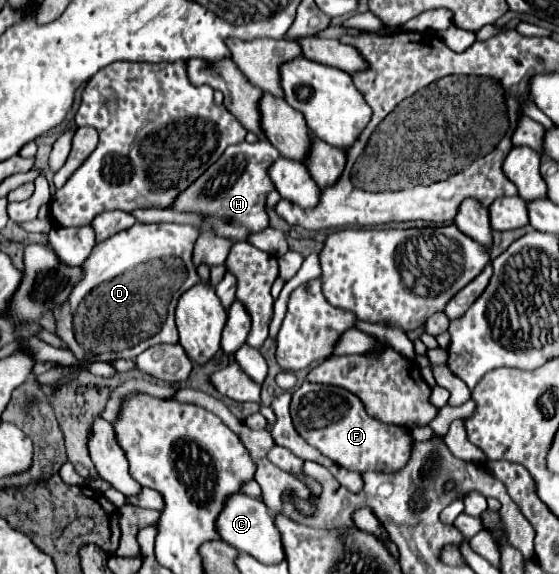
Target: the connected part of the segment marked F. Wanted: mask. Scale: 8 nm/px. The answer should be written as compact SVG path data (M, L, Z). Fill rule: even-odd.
M305 381L291 401L291 417L297 433L305 437L309 445L319 449L325 457L351 471L381 471L397 473L407 465L413 451L410 431L401 426L387 425L367 415L357 395L331 385L315 385ZM407 443L407 445L403 445ZM387 461L387 465L385 465Z

